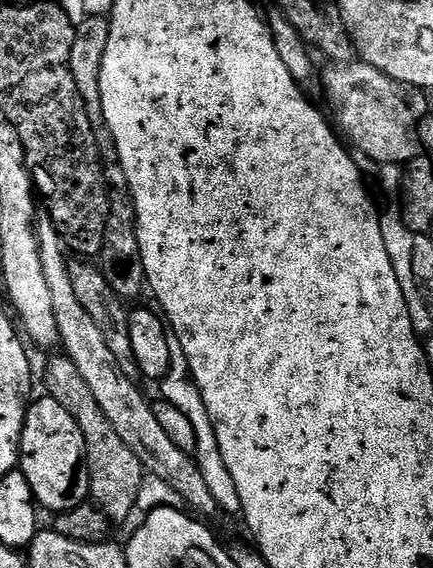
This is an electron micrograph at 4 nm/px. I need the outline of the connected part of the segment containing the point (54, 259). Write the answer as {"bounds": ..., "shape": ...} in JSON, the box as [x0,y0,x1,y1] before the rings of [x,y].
{"bounds":[39,224,219,516],"shape":[[[48,224],[42,226],[43,228],[40,227],[39,230],[39,241],[43,276],[46,277],[47,286],[51,292],[51,308],[55,310],[55,324],[59,326],[60,345],[65,346],[65,350],[63,350],[64,357],[70,358],[75,364],[75,368],[79,368],[79,376],[83,376],[84,383],[91,390],[91,396],[95,398],[95,404],[103,410],[103,416],[107,418],[107,424],[111,424],[111,428],[123,440],[123,444],[127,444],[127,448],[131,448],[131,452],[135,452],[135,456],[139,456],[146,475],[163,480],[163,484],[171,484],[171,488],[175,488],[175,492],[181,498],[182,503],[194,515],[205,516],[201,514],[218,513],[219,507],[215,496],[211,496],[211,492],[207,488],[207,482],[203,480],[203,474],[200,468],[197,467],[196,461],[190,455],[184,454],[179,448],[175,448],[175,444],[168,439],[163,432],[163,428],[159,428],[159,422],[155,420],[150,399],[147,400],[141,395],[141,390],[137,387],[138,383],[134,379],[123,376],[115,356],[111,356],[111,351],[107,349],[107,344],[104,343],[99,328],[95,328],[91,316],[87,316],[87,312],[83,312],[83,306],[79,304],[79,300],[75,300],[75,290],[71,288],[67,261],[65,262],[66,251],[63,249],[61,237],[53,231],[52,226]]]}

